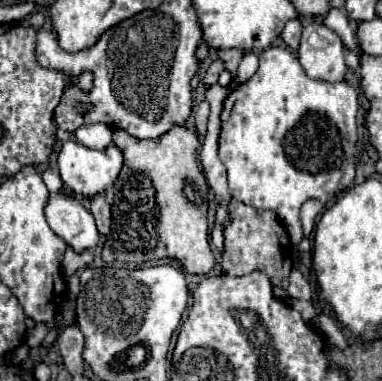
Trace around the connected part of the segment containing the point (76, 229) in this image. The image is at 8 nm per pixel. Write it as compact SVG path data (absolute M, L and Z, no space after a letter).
M46 168L42 172L42 178L50 190L50 200L44 212L52 232L60 236L76 254L96 248L100 242L100 234L96 230L94 216L78 200L62 194L64 182L60 180L58 170Z

